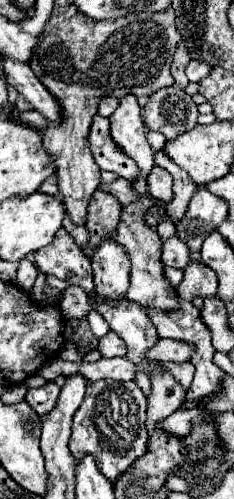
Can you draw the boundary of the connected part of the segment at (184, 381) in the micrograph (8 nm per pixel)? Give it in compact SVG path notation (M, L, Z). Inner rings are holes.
M183 362L183 364L161 364L163 370L167 370L183 388L191 386L191 380L193 380L193 364L191 362Z

